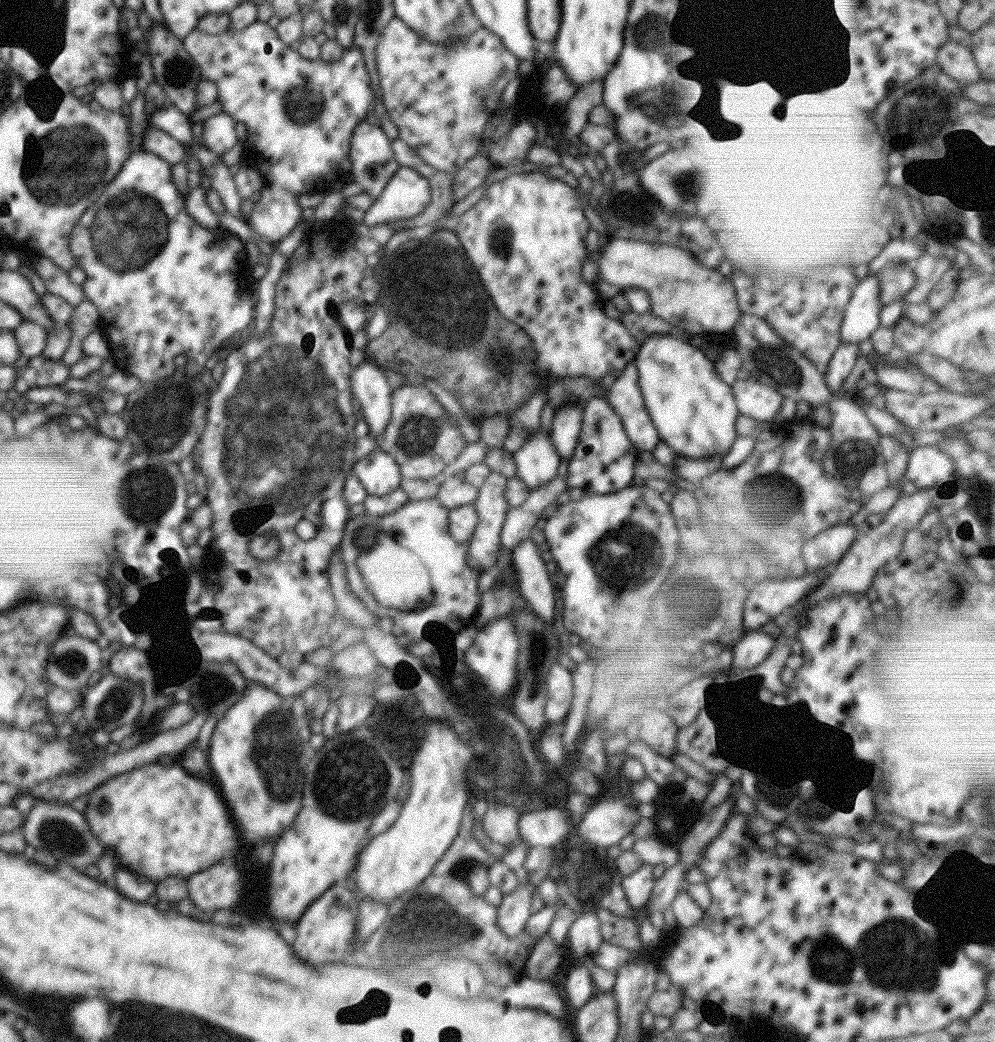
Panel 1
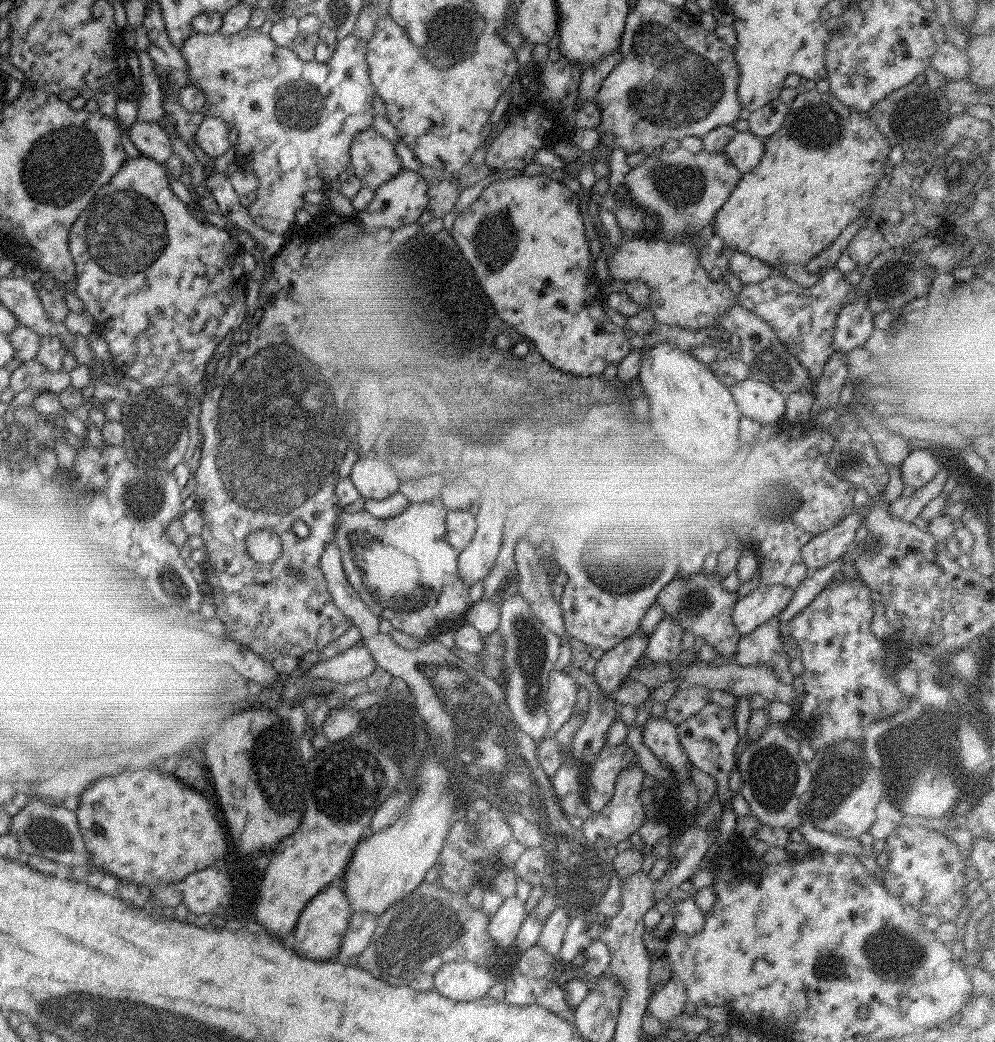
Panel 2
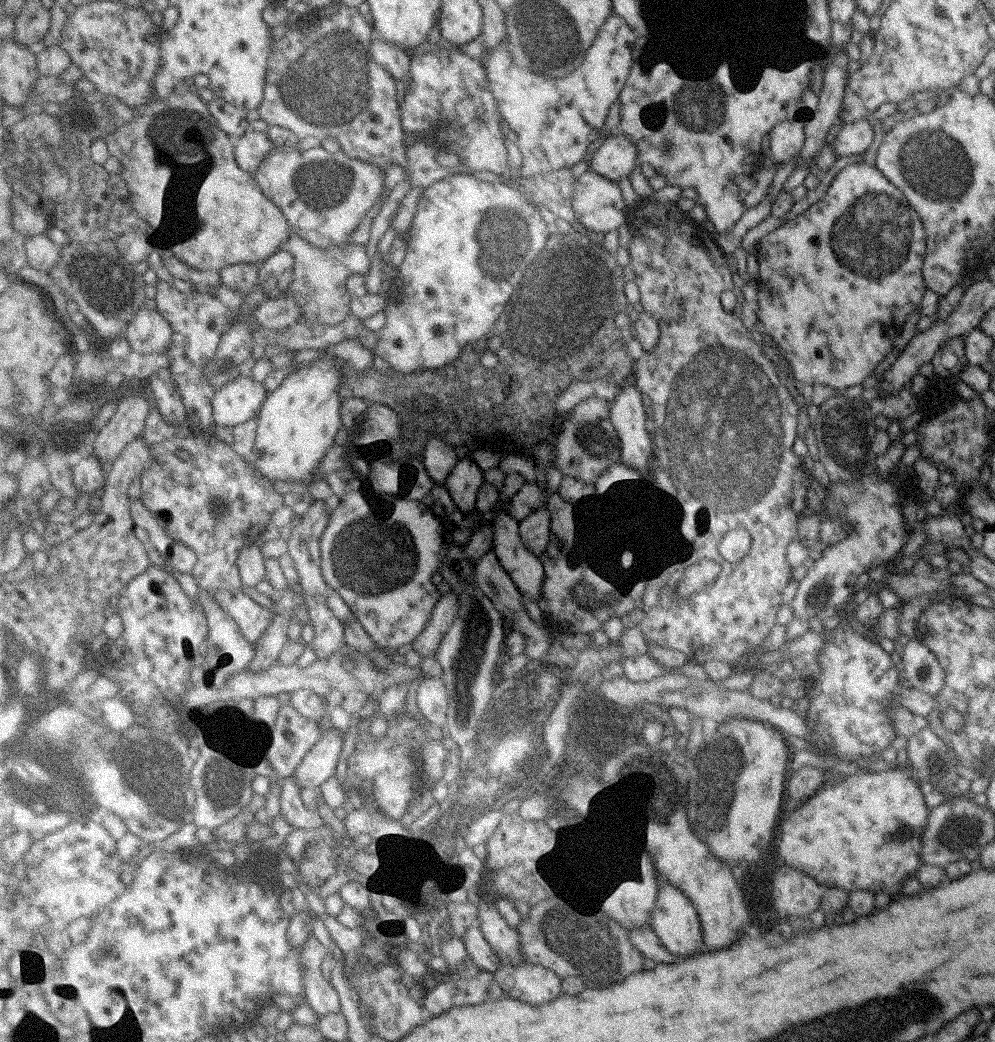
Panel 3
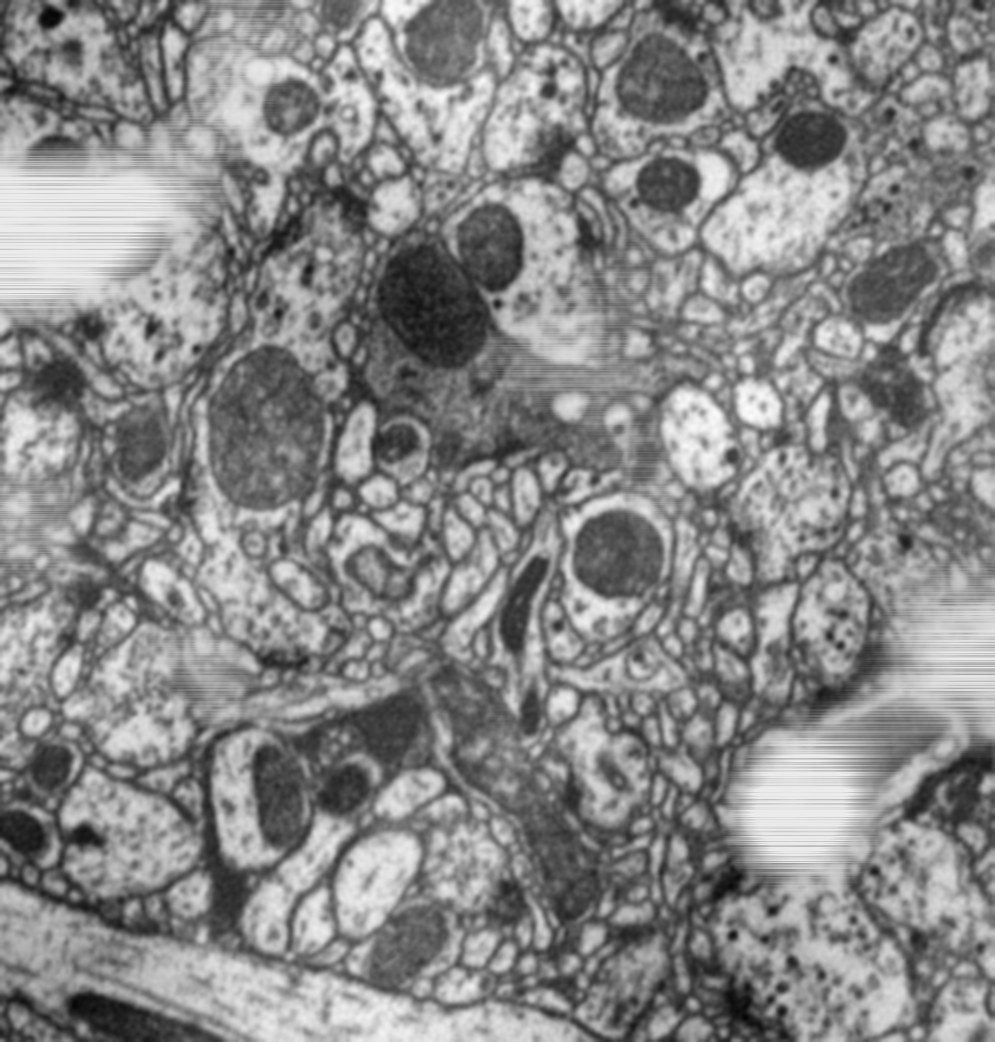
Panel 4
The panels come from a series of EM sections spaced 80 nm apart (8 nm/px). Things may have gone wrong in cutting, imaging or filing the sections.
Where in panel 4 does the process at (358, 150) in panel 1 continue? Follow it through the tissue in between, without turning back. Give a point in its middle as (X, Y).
(382, 161)

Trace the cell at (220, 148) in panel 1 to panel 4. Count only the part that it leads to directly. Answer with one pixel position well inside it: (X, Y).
(201, 142)

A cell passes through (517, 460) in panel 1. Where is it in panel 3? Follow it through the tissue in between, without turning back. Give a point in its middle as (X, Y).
(465, 484)

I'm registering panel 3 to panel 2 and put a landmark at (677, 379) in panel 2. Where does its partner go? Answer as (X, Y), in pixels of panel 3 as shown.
(317, 379)

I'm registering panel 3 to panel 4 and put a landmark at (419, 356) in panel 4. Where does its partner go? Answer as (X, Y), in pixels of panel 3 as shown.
(575, 356)

